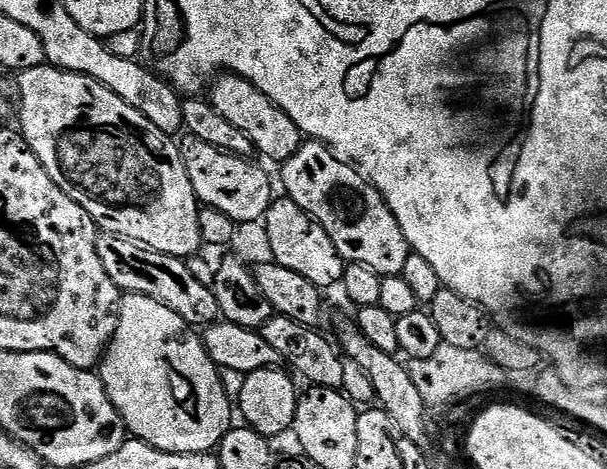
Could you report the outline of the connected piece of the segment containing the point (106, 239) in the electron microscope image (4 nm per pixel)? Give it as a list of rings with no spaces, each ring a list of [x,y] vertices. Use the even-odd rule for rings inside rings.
[[[106,233],[98,237],[97,251],[99,260],[103,260],[103,268],[107,268],[107,276],[111,276],[111,280],[115,280],[125,294],[151,296],[153,300],[159,300],[159,304],[167,304],[171,312],[179,312],[179,316],[183,316],[183,320],[187,320],[194,328],[212,326],[221,318],[221,309],[212,286],[204,287],[199,280],[195,280],[195,276],[191,276],[186,259],[167,256],[141,242]]]

